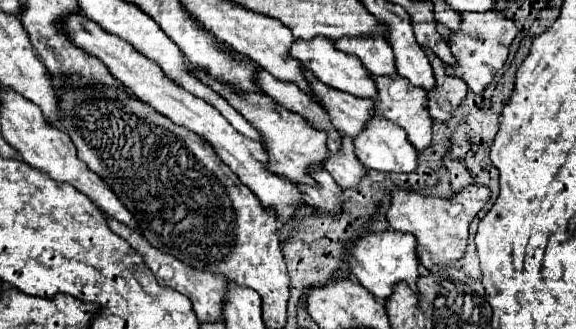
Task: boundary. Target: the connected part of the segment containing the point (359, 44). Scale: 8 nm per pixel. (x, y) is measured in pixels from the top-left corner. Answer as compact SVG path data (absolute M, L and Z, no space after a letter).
M340 38L334 46L346 54L354 54L362 60L366 70L374 76L394 76L394 52L384 38Z

